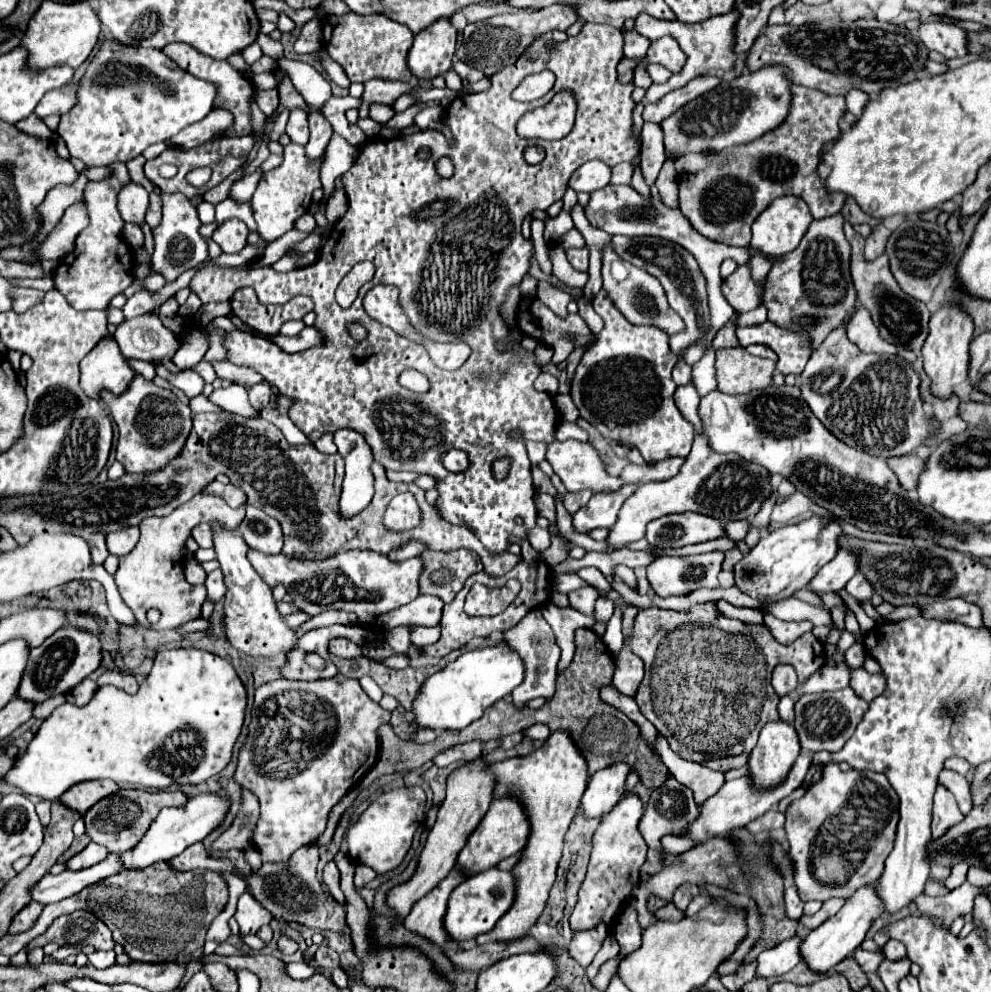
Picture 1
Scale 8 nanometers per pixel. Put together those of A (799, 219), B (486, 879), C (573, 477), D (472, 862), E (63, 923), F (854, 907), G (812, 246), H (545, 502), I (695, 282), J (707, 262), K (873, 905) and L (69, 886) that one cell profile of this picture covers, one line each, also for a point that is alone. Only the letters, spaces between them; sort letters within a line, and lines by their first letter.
A
B
C
D
E
F K
G
H
I
J
L

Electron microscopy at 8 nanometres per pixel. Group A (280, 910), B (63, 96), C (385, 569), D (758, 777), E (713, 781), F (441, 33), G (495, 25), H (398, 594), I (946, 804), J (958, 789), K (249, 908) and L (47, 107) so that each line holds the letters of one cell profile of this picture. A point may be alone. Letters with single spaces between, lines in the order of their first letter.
A
B L
C H
D
E
F
G
I
J
K

